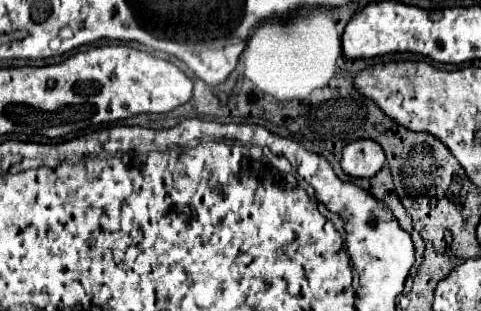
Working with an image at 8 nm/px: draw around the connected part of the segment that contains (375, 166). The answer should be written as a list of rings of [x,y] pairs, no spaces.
[[[372,139],[352,141],[342,149],[340,165],[350,177],[374,177],[384,163],[384,149]]]

